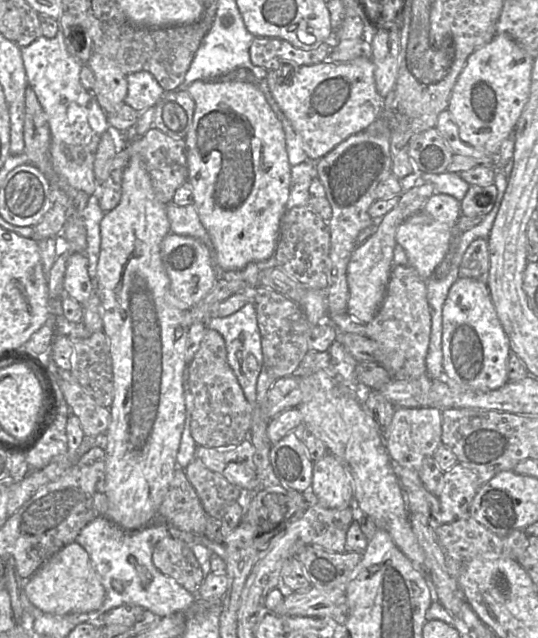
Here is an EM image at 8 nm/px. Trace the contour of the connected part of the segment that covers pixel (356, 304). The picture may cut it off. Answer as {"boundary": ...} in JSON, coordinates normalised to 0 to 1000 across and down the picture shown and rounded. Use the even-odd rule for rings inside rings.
{"boundary":[[[797,285],[749,299],[734,324],[701,346],[699,364],[656,392],[643,429],[649,451],[645,494],[660,503],[680,509],[697,497],[714,469],[732,418],[738,357],[758,340],[783,331],[794,313],[807,304],[807,292]]]}

